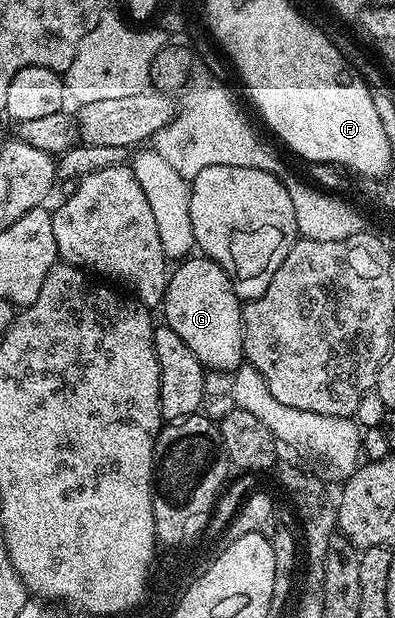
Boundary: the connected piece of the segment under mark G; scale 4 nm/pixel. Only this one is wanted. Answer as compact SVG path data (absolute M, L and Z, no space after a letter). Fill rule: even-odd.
M186 258L177 268L172 268L169 282L165 284L163 312L164 326L175 329L187 349L199 357L210 371L234 372L245 359L243 345L242 300L237 298L232 281L213 259ZM186 262L186 263L185 263Z

